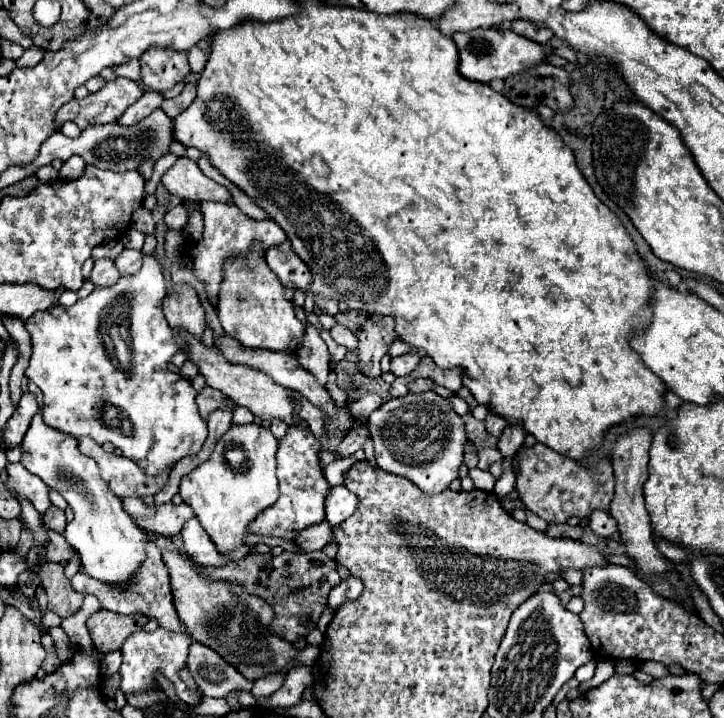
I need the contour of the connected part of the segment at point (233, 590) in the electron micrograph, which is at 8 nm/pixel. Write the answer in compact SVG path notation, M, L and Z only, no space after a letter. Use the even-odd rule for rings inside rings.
M162 552L164 564L168 566L170 572L170 584L172 584L172 596L174 596L174 606L176 612L180 616L180 622L184 624L186 632L200 644L206 644L210 648L214 648L226 662L230 662L244 678L248 680L258 680L266 674L278 674L284 672L286 668L290 668L290 664L300 662L300 664L314 664L320 650L316 646L306 646L302 648L302 652L298 652L290 642L278 638L272 628L270 628L270 620L272 620L272 608L258 596L248 596L240 586L230 584L230 582L212 582L202 578L190 564L188 556L180 556L178 552Z

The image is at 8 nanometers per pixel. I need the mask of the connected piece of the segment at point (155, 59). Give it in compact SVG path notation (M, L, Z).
M148 48L140 58L142 84L152 90L168 90L190 74L188 52L170 52L162 48Z

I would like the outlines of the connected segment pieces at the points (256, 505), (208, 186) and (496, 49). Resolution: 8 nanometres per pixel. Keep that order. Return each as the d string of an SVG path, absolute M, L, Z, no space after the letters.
M252 424L244 426L230 426L230 430L222 436L222 440L216 444L212 456L208 462L194 468L188 476L180 482L180 496L182 500L194 510L198 522L208 532L212 542L216 544L220 554L232 554L238 546L246 544L244 536L248 534L248 524L268 506L272 506L278 500L278 480L276 480L276 448L278 442L274 434L264 428Z
M186 156L178 158L176 164L164 172L162 184L172 196L178 196L184 200L196 200L196 202L214 200L214 202L232 204L232 194L224 186L206 178L198 168L198 164Z
M486 28L486 30L476 30L476 32L456 32L452 36L456 48L458 48L458 72L460 76L464 76L466 80L474 80L474 82L484 82L488 84L490 80L496 78L508 78L514 76L518 72L524 72L540 62L544 62L544 56L548 54L548 50L512 30L496 30L496 28Z

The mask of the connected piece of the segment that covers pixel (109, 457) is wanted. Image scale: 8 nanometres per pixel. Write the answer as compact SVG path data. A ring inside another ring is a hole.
M78 438L78 450L96 460L102 480L120 498L124 498L124 496L136 496L136 498L154 496L168 482L166 474L146 476L144 472L140 472L136 462L132 462L124 456L106 452L100 444L96 444L90 438Z

